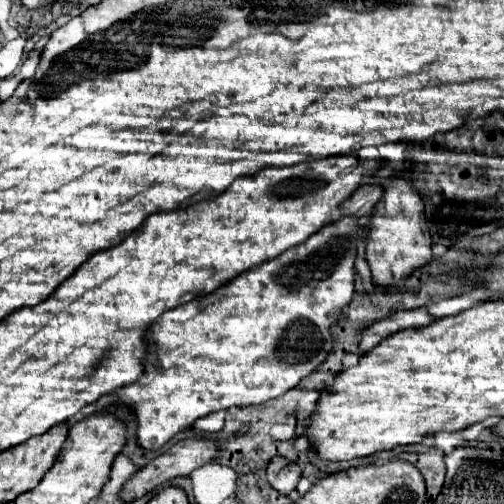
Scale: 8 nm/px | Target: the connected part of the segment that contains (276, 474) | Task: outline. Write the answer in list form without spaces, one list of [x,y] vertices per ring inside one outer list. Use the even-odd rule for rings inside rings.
[[[276,455],[276,457],[272,457],[272,461],[268,463],[266,477],[268,477],[270,485],[272,485],[276,491],[280,491],[282,495],[290,495],[290,491],[296,489],[298,479],[302,477],[302,469],[300,469],[300,465],[288,461],[286,457]]]

